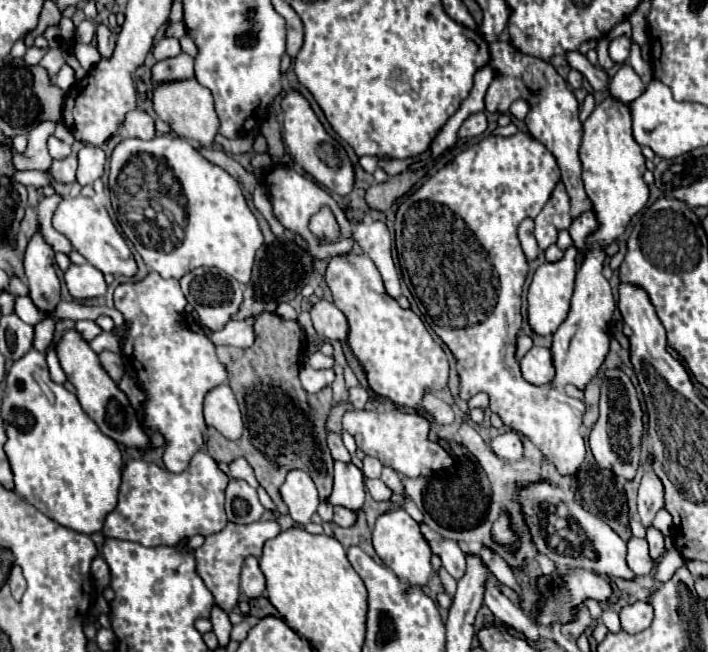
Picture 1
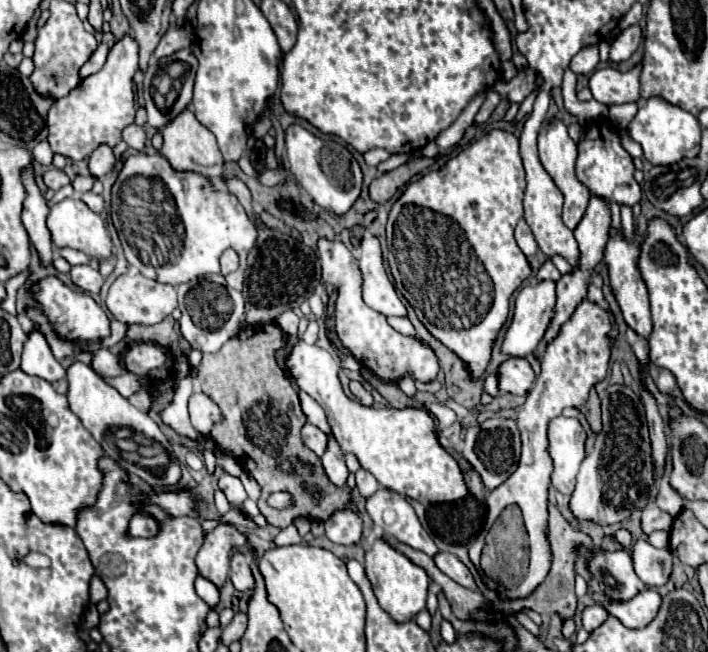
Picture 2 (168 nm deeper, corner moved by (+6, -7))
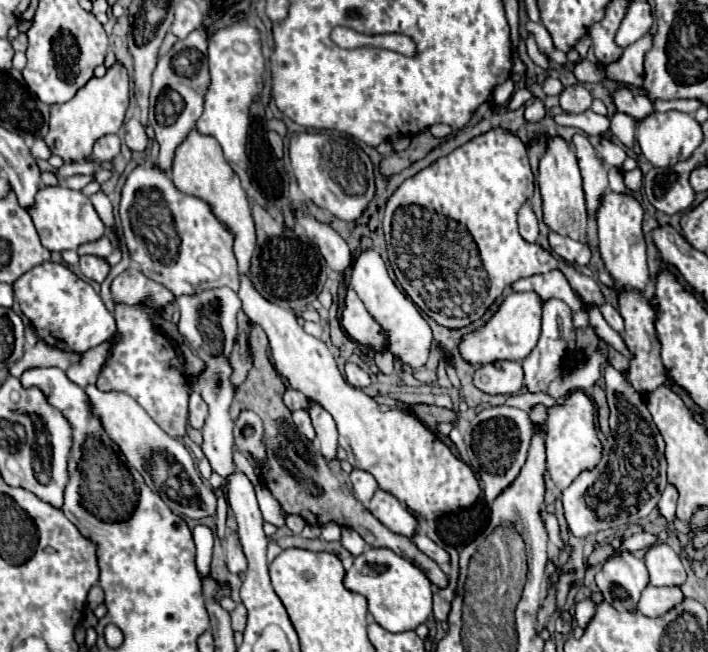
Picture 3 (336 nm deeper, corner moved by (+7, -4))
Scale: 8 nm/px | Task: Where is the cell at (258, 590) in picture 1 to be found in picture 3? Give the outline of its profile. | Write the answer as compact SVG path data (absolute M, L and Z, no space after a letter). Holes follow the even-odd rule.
M231 532L227 538L225 538L225 554L227 554L227 566L231 572L239 574L243 570L247 570L247 558L243 554L243 548L239 544L239 538L237 538L237 532Z

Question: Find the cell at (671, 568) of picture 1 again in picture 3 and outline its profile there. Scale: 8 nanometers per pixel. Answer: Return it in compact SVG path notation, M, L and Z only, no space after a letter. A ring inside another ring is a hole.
M629 552L611 556L597 572L597 586L605 596L605 602L617 610L637 610L639 596L647 584L649 572L645 562Z

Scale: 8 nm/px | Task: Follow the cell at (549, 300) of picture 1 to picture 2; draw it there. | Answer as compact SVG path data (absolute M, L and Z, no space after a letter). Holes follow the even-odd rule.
M548 279L548 281L538 281L536 285L524 287L516 297L514 317L512 317L512 325L506 331L502 353L514 355L514 357L526 357L528 353L532 353L538 347L538 343L544 339L550 319L554 317L554 303L556 303L556 283L554 281Z

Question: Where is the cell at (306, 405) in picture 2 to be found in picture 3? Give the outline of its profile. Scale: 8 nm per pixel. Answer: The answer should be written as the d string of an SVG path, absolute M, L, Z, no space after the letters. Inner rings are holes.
M289 386L285 390L285 394L283 394L283 402L285 402L285 406L289 410L297 410L297 408L307 410L309 408L309 400L301 392L297 392L295 388L289 388Z

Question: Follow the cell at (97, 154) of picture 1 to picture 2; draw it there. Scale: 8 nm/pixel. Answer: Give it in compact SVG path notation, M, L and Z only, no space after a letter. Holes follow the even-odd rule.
M100 145L88 159L88 171L96 179L102 179L112 165L114 165L114 153L108 145Z

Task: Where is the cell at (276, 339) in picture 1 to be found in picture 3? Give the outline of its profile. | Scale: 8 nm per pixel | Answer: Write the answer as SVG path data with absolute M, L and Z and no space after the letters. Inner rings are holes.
M253 324L251 334L249 334L249 348L251 348L251 358L253 358L253 368L249 370L249 376L247 376L245 384L241 384L235 390L235 400L231 404L231 418L237 418L237 414L241 410L253 410L263 418L265 444L267 444L267 464L265 464L267 472L265 472L263 480L265 480L267 488L271 490L271 494L279 500L285 514L299 514L307 524L311 522L315 526L335 522L339 526L353 528L355 532L359 532L359 536L369 546L391 548L395 554L407 558L413 566L417 566L433 584L437 584L439 588L445 586L447 576L443 574L443 570L429 556L425 556L407 536L393 534L369 510L365 510L361 506L361 502L351 494L351 490L347 486L343 486L331 474L325 458L315 452L313 442L297 432L297 428L295 428L295 424L291 420L291 410L283 404L285 384L283 384L281 376L277 374L277 370L273 368L273 364L269 362L267 346L269 346L269 340L267 340L263 328L259 324Z

